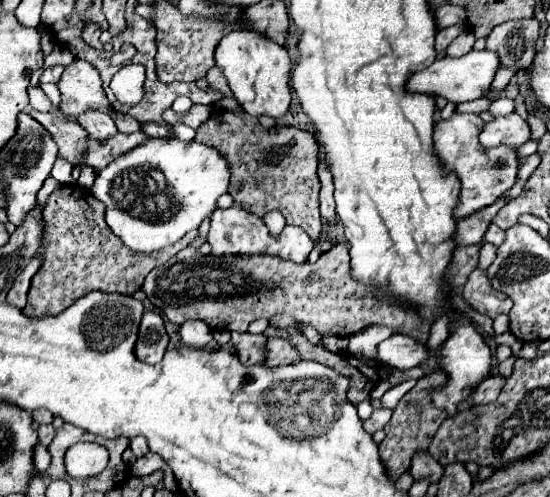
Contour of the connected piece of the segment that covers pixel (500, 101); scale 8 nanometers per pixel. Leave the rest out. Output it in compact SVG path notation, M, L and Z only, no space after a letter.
M499 96L497 100L493 100L493 104L489 106L489 110L487 110L487 112L489 112L491 116L499 118L499 116L511 114L511 112L513 112L513 108L515 108L513 100L509 100L509 98L505 98L505 96Z

